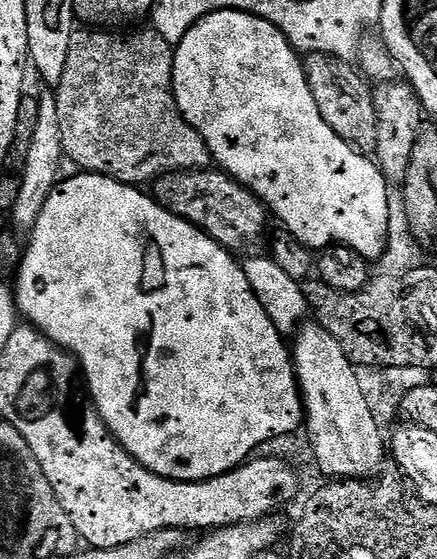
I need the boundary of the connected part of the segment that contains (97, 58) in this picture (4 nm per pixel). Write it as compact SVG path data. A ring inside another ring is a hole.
M80 30L73 31L72 37L70 38L70 46L66 50L66 62L64 63L64 69L62 70L62 74L60 75L58 83L55 85L56 90L54 90L54 97L57 102L57 114L58 114L58 126L61 127L61 146L63 148L63 155L67 157L69 160L72 159L74 163L77 164L77 169L86 171L86 172L96 172L100 176L109 176L110 178L114 178L118 182L122 182L123 184L131 184L133 186L144 186L149 182L155 181L157 176L165 176L168 172L187 172L189 170L195 169L197 167L196 164L200 160L200 152L202 156L202 141L200 135L195 132L194 129L189 126L189 124L185 124L183 122L177 122L175 124L172 121L172 116L174 117L174 101L172 99L172 53L173 49L170 47L169 41L163 40L161 36L159 36L154 30L147 30L148 32L140 32L137 36L132 36L127 40L124 36L115 36L115 31L112 30L84 30L88 32L80 32Z

